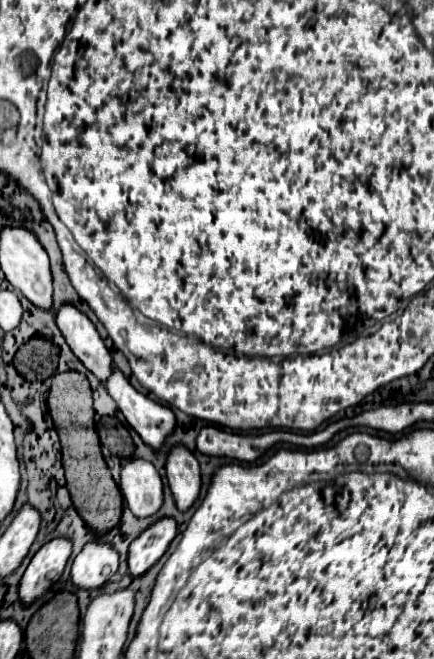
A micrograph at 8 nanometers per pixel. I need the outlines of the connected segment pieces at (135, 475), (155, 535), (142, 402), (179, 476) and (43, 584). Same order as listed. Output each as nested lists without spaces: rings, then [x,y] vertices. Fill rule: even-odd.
[[[130,458],[122,464],[120,490],[126,506],[136,518],[148,518],[156,514],[164,504],[162,476],[146,460]]]
[[[164,518],[142,532],[128,550],[128,566],[134,578],[144,576],[170,548],[178,534],[178,526],[172,518]]]
[[[118,368],[106,380],[104,388],[116,400],[120,412],[124,414],[128,424],[138,432],[138,436],[154,452],[160,452],[164,442],[176,428],[174,412],[170,408],[142,396],[140,392],[136,392]]]
[[[174,448],[168,456],[166,472],[178,510],[190,510],[192,504],[198,500],[202,488],[202,472],[198,460],[188,448]]]
[[[66,538],[46,542],[32,558],[20,580],[20,600],[26,608],[36,604],[62,578],[72,554],[72,542]]]

